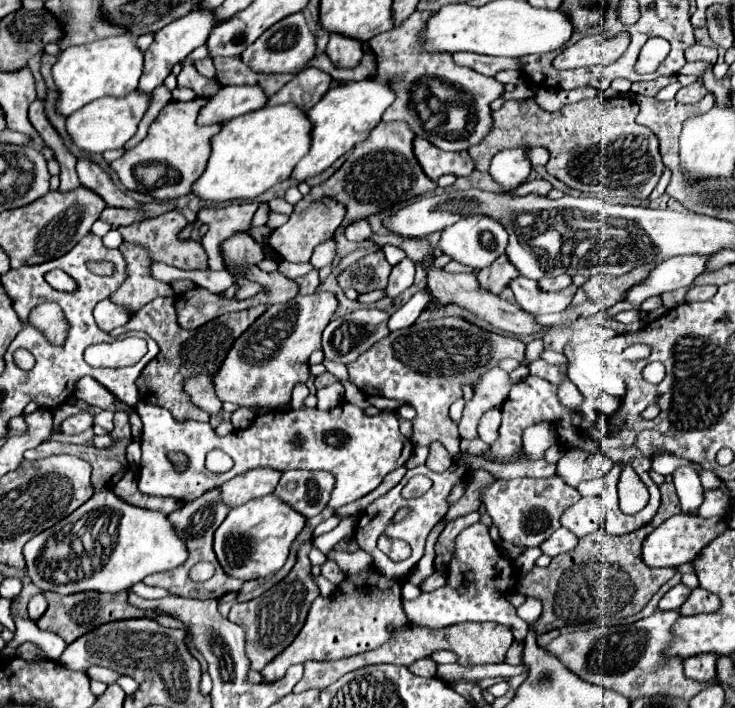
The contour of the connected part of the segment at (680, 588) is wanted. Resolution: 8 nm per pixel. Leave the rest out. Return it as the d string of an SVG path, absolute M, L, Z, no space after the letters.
M678 583L676 587L672 587L662 599L660 599L660 603L658 603L658 609L662 609L662 611L668 611L668 609L678 609L686 599L688 599L688 595L690 595L690 589L686 587L686 585L682 585L682 583Z

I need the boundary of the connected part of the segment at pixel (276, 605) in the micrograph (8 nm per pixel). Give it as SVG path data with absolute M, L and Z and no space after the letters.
M312 541L300 545L298 561L284 581L248 603L234 603L230 609L228 619L232 623L240 623L246 629L246 655L250 659L250 669L254 671L262 671L276 655L280 655L294 641L306 621L306 613L312 601L320 595L320 589L312 579L312 563L308 559L310 549Z

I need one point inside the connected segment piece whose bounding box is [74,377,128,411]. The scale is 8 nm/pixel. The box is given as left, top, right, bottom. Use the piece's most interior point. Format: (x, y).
(87, 389)

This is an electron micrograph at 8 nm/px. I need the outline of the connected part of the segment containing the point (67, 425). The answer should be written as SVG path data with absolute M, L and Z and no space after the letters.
M78 413L60 423L60 435L78 435L92 427L92 415L88 413Z

